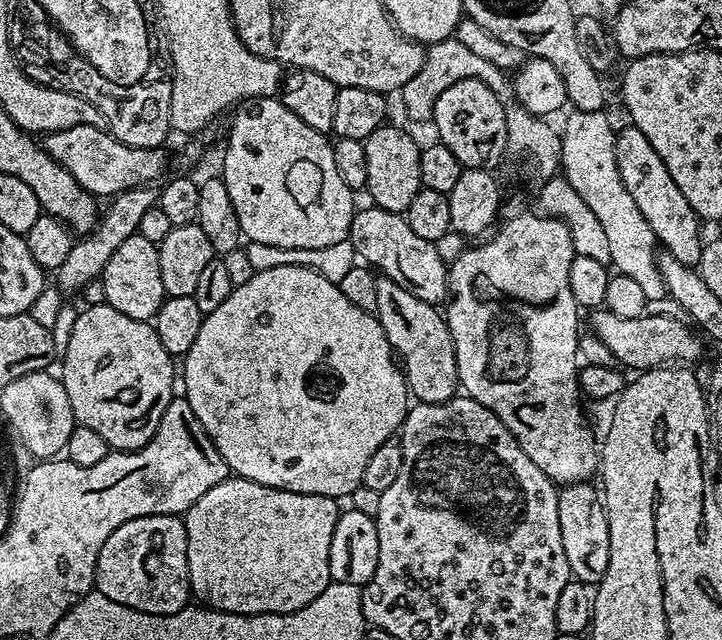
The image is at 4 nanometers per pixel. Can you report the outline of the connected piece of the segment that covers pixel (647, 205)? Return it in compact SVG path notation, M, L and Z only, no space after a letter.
M633 124L617 131L615 140L616 162L620 178L628 193L632 195L644 218L648 221L656 241L668 253L673 254L678 262L688 267L697 267L703 241L700 240L701 221L697 213L682 195L682 190L674 183L666 164L659 158L654 146L646 136Z

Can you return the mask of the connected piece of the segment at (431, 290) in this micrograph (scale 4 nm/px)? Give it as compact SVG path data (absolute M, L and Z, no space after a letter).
M367 206L352 217L350 239L357 257L360 256L365 265L371 266L377 273L386 275L402 290L410 290L414 298L422 298L422 302L439 305L448 295L449 265L440 256L435 243L426 238L418 238L414 230L410 230L407 219L399 212L382 210L375 206Z

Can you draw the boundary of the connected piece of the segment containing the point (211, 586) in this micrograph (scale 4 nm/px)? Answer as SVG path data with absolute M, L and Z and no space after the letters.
M239 478L223 480L218 486L206 490L206 494L202 494L202 498L198 498L198 502L194 502L194 506L190 506L182 516L188 535L188 582L195 599L197 596L200 599L197 601L215 608L217 612L233 612L243 616L257 616L263 612L297 612L314 602L314 598L318 598L318 594L322 594L322 590L326 590L328 585L333 583L330 574L330 538L334 538L334 526L342 511L341 505L336 504L339 503L331 496L287 492L281 488L262 486L253 480Z

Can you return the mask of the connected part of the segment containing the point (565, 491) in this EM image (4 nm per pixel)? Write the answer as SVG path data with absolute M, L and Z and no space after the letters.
M588 482L565 484L559 489L558 526L562 530L562 550L566 550L566 562L570 566L573 577L584 584L597 585L606 574L606 566L610 566L610 526L608 512L604 508L601 493L592 489Z

